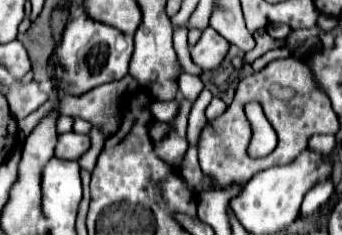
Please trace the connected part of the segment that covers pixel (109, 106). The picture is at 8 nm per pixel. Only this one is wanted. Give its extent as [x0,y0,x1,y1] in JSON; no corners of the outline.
[19,76,139,138]

